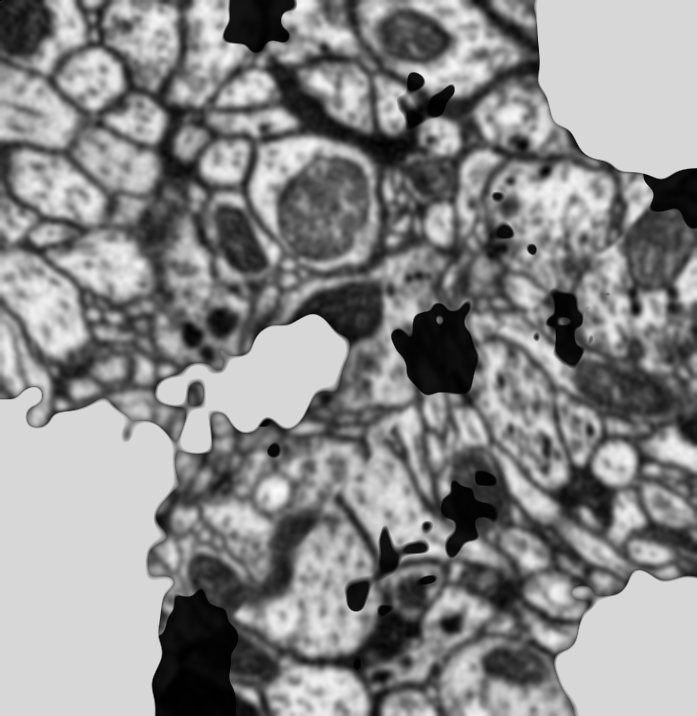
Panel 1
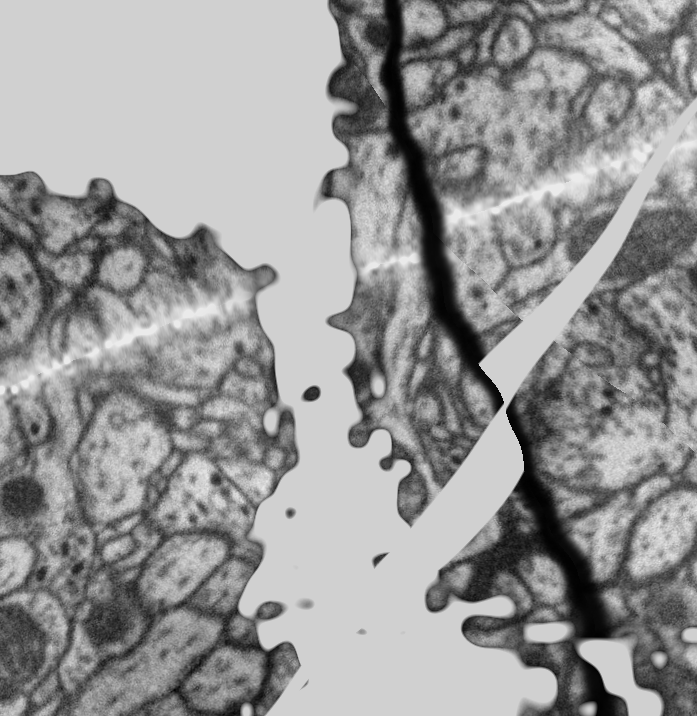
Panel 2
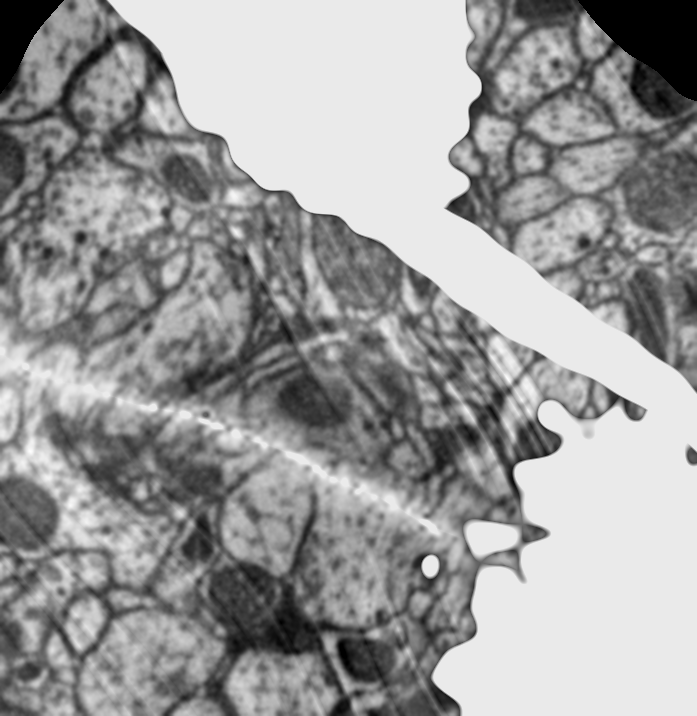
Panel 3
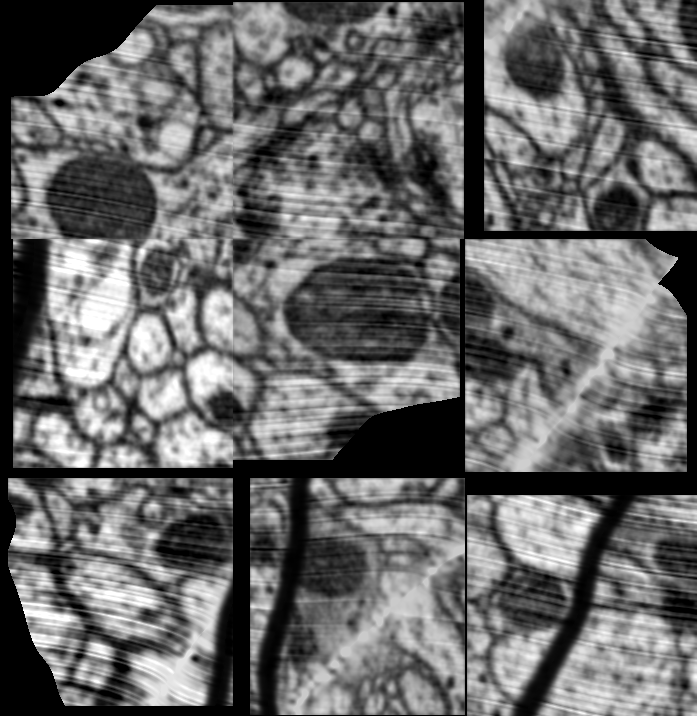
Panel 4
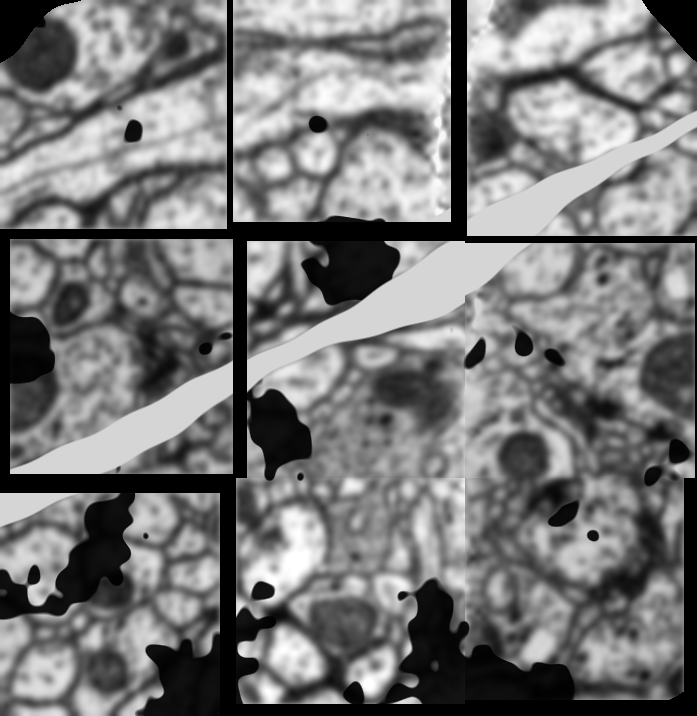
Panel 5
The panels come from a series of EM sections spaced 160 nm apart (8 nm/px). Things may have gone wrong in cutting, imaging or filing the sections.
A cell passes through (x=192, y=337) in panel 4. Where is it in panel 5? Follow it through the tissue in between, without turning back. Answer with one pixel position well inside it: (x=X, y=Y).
(x=190, y=540)

